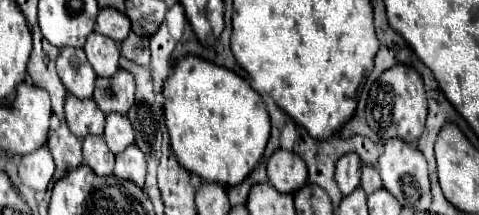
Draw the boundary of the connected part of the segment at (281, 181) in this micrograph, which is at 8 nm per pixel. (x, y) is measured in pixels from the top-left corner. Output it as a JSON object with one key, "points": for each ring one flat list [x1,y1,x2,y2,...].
{"points":[[276,150,268,160,268,180,270,184,286,194,292,194,308,180,308,170,304,166,304,160,288,150]]}

